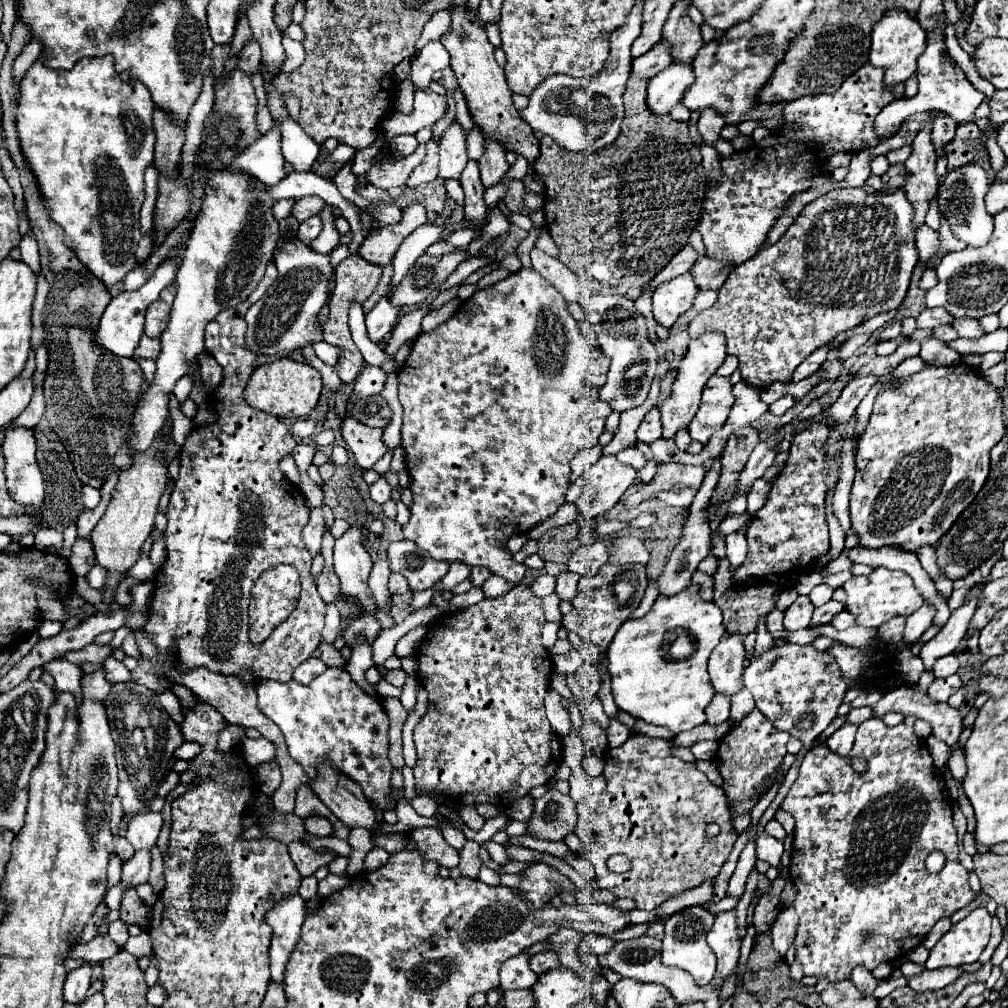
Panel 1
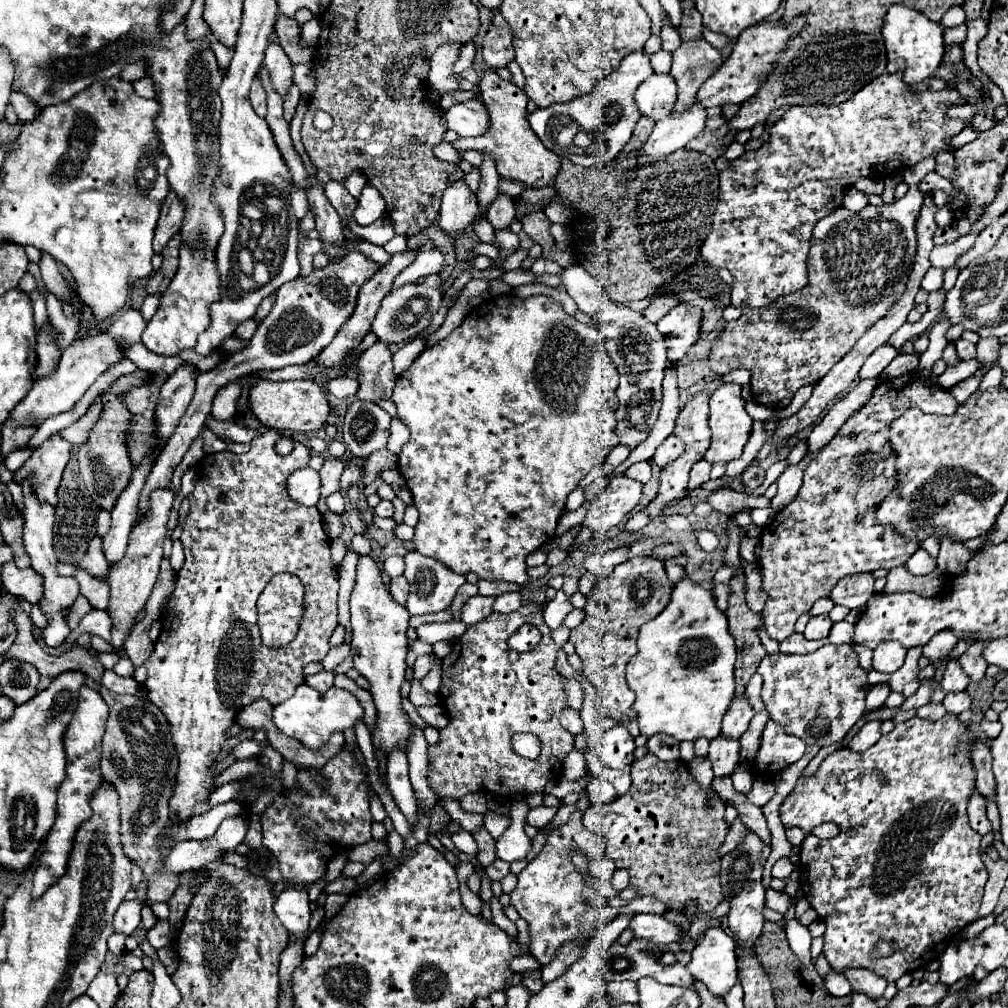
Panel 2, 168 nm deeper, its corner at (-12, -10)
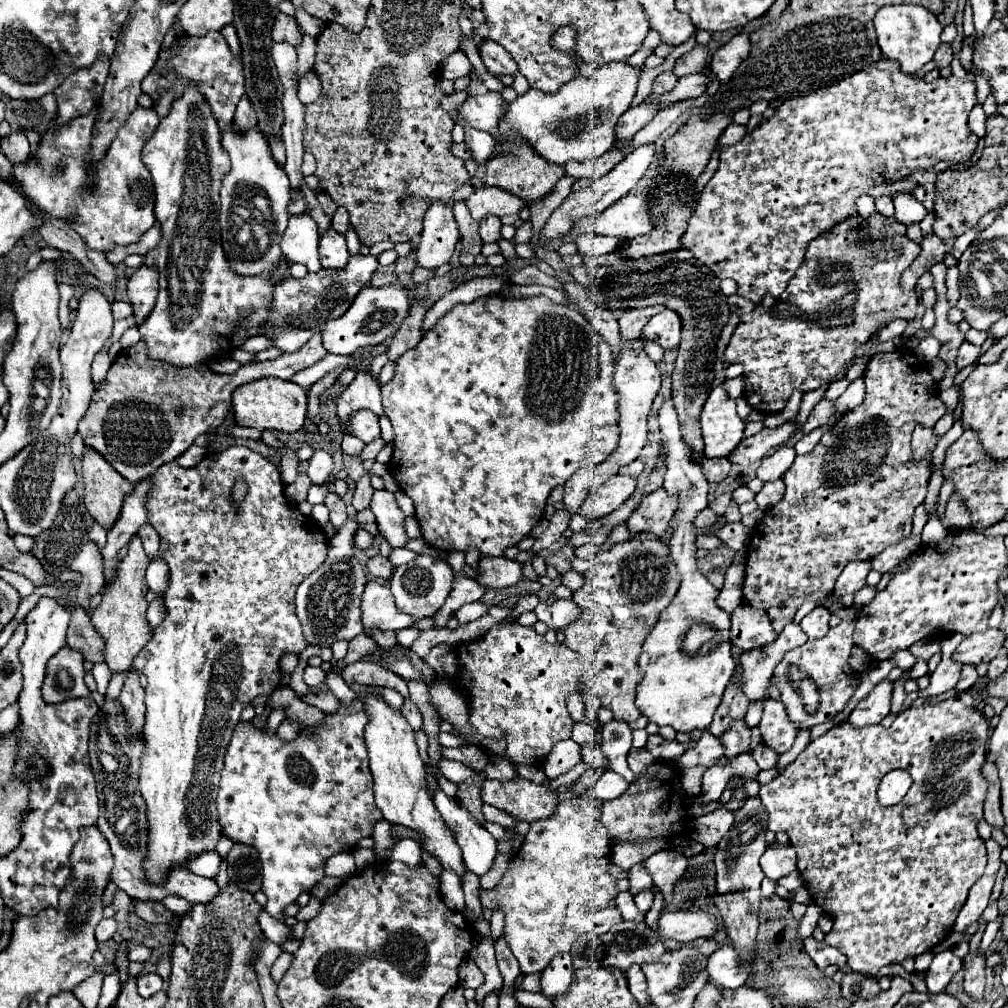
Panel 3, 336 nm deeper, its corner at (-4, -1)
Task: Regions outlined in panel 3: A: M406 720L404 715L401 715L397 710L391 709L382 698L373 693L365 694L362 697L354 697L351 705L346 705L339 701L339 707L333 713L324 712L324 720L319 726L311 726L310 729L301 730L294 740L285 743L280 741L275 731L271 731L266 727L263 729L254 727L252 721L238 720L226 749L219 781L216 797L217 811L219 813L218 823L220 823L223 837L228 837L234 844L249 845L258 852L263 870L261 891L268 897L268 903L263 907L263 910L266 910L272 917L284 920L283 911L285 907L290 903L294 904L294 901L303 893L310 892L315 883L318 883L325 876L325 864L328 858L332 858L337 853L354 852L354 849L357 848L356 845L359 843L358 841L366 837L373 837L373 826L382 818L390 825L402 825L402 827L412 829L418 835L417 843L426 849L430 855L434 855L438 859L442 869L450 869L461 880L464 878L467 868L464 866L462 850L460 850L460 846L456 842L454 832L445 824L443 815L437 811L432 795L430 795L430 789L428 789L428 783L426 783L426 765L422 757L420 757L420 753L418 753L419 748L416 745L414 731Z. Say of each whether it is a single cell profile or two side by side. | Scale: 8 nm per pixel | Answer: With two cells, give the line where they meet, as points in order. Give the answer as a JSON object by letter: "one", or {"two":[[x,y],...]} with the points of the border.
{"A":{"two":[[361,697],[368,715],[363,737],[372,778],[372,796],[383,817]]}}

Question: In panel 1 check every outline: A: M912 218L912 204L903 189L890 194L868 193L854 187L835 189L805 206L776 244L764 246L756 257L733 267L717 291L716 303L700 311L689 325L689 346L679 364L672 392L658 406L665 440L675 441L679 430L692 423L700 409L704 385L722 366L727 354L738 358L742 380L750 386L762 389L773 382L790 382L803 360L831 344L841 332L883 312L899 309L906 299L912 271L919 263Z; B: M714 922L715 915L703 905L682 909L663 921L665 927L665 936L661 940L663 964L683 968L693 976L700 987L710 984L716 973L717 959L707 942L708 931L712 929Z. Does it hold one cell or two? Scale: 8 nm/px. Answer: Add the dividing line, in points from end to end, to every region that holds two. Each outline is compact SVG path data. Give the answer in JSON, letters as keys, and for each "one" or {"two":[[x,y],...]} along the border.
{"A":{"two":[[690,339],[697,338],[708,331],[719,331],[725,338],[727,353]]},"B":"one"}

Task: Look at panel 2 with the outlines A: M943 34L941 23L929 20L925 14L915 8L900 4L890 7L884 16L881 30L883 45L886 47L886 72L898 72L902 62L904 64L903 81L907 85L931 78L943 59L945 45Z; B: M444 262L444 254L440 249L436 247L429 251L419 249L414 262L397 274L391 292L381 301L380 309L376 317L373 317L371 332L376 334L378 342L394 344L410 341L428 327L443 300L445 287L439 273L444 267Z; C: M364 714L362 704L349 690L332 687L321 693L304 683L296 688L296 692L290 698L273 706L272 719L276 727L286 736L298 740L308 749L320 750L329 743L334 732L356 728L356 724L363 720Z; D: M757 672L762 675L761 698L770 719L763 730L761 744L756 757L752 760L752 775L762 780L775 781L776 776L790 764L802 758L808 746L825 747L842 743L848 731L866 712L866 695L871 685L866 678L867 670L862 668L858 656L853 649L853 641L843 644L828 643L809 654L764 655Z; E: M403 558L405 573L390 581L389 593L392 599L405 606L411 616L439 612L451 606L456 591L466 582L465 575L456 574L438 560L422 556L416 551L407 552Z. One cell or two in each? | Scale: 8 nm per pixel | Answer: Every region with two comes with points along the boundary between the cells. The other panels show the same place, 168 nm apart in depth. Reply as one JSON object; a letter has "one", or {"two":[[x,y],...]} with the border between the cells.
{"A":"one","B":{"two":[[438,274],[425,275],[391,291]]},"C":"one","D":{"two":[[771,719],[778,723],[786,732],[799,737],[807,746]]},"E":{"two":[[403,574],[409,585],[405,605]]}}

